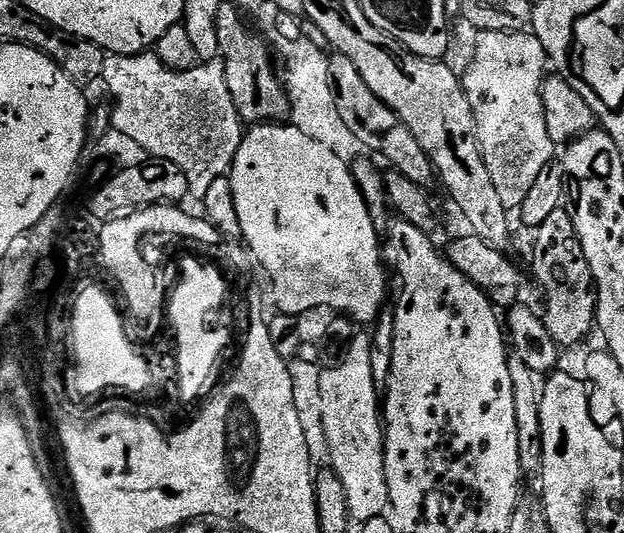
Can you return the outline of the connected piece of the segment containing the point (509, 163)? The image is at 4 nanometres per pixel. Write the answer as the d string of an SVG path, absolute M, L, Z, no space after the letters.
M481 31L475 37L476 48L472 51L468 72L462 75L464 91L468 94L470 109L474 109L476 136L486 161L486 170L498 188L498 197L502 205L509 209L519 209L530 194L534 181L538 181L538 173L547 169L548 164L553 162L555 155L552 154L558 151L557 144L550 141L542 94L546 72L550 67L548 55L542 49L542 41L538 41L536 35L524 31Z

